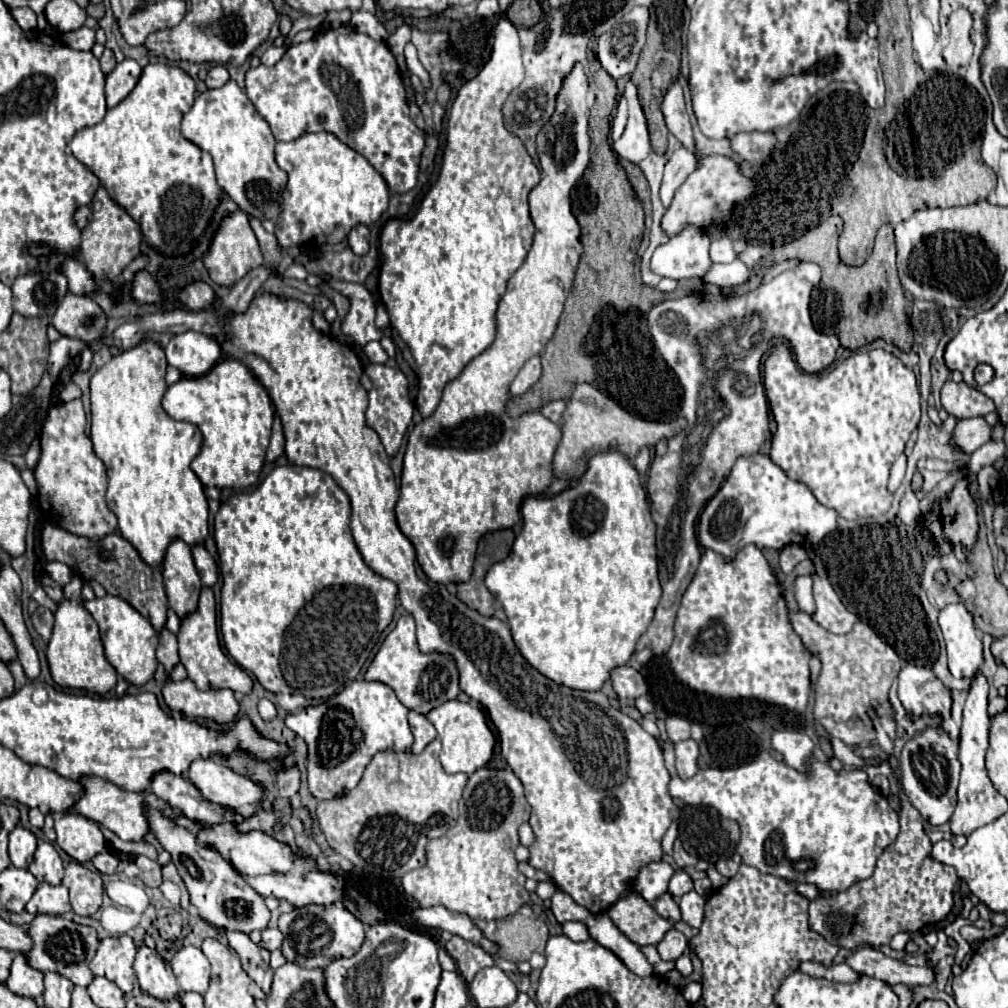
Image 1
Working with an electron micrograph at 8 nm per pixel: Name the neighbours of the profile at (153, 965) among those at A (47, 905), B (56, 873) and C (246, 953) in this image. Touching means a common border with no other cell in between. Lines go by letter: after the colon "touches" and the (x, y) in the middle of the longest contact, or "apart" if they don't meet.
A: apart
B: apart
C: apart

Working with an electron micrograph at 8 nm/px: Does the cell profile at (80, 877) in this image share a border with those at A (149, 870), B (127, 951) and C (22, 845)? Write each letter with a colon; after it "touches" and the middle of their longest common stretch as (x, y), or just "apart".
A: apart
B: apart
C: apart

